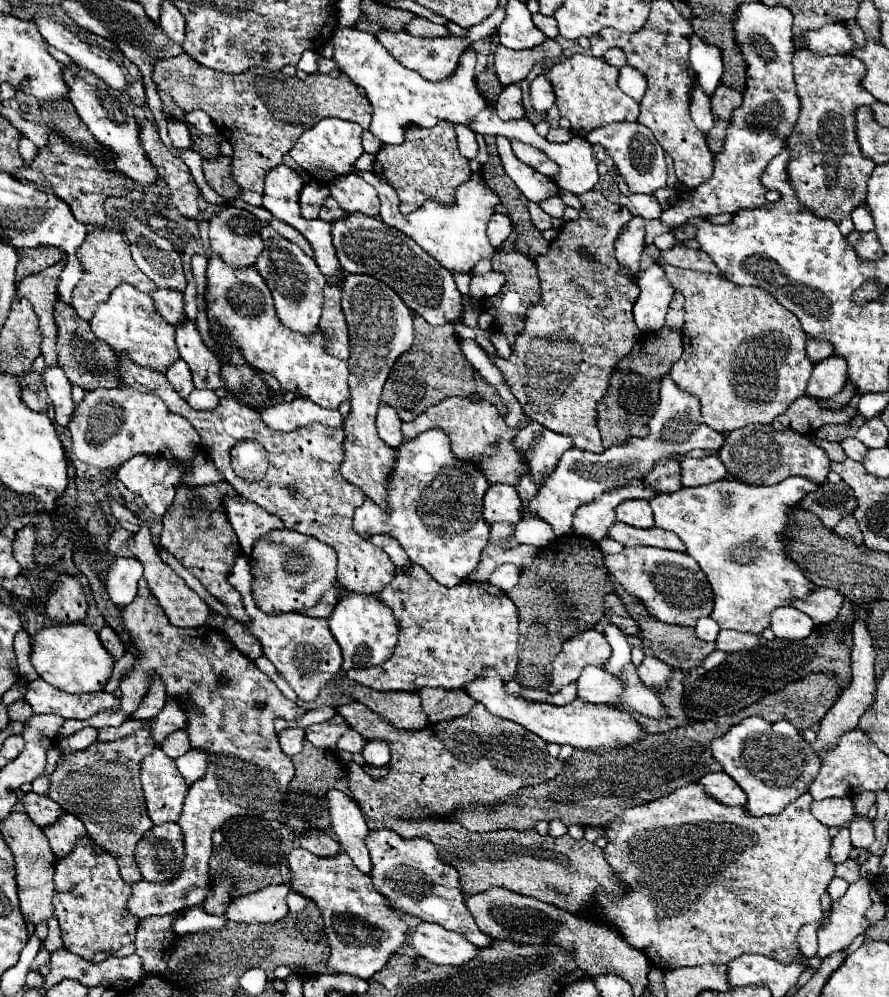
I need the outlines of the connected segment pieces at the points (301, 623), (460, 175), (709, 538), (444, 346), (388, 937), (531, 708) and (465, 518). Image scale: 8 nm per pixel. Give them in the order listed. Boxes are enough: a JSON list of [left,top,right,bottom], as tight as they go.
[[230,552,342,702],[374,122,470,214],[650,476,818,634],[382,314,476,422],[288,848,410,980],[466,668,642,750],[354,430,490,588]]

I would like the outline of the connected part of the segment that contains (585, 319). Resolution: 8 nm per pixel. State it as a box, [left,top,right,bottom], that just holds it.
[488,190,640,452]

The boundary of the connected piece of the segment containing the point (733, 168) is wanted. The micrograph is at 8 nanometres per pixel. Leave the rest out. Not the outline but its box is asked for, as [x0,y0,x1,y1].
[660,2,800,228]

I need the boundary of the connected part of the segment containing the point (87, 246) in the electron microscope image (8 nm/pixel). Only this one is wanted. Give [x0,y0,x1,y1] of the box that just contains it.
[72,230,156,320]

